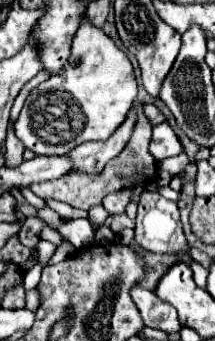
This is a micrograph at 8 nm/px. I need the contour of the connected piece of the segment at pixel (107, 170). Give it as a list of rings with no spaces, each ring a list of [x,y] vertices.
[[[136,103],[136,127],[132,129],[132,139],[126,143],[124,151],[108,161],[108,165],[104,167],[104,171],[100,175],[78,175],[78,173],[68,173],[60,179],[54,181],[46,181],[46,183],[36,183],[30,185],[30,191],[36,193],[42,199],[56,199],[62,203],[68,203],[76,209],[92,209],[96,205],[102,205],[104,197],[108,193],[116,193],[122,189],[132,189],[136,185],[146,185],[150,181],[156,181],[156,173],[158,173],[158,163],[152,157],[152,153],[148,151],[148,143],[152,137],[152,123],[148,121],[148,117],[144,115],[144,103]]]

